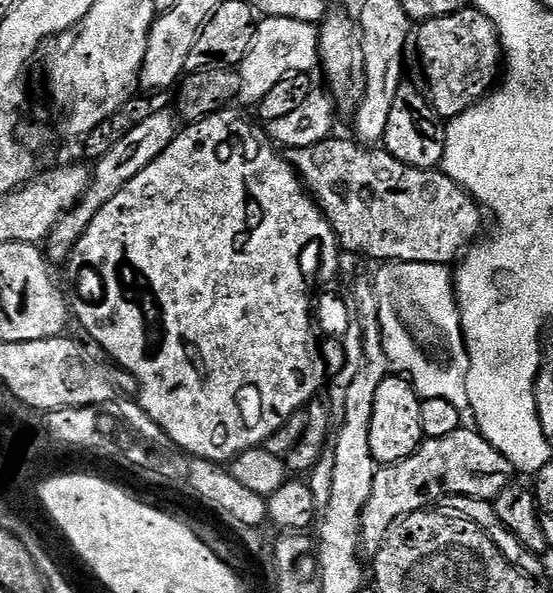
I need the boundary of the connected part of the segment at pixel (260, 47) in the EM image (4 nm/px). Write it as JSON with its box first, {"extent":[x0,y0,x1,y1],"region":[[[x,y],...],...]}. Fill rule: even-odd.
{"extent":[238,16,320,105],"region":[[[265,16],[257,23],[246,58],[238,65],[240,74],[239,103],[259,105],[262,98],[282,78],[299,72],[308,74],[317,67],[320,58],[320,33],[317,25],[298,22],[294,18]]]}

